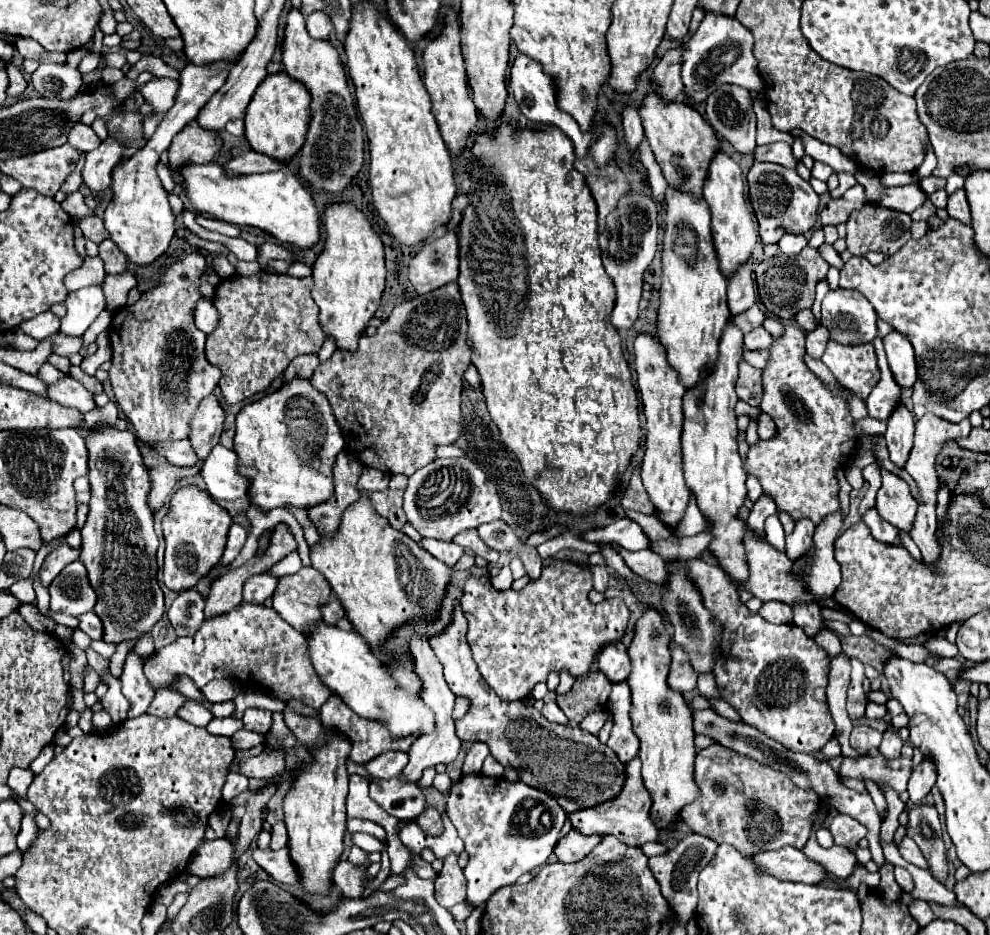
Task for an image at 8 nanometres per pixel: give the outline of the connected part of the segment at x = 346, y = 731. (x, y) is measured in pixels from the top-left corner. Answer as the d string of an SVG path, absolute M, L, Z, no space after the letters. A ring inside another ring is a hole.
M332 695L320 709L320 721L322 721L322 727L328 729L328 731L334 731L334 733L340 733L340 735L346 735L352 743L352 749L350 749L350 759L354 763L360 763L360 765L366 765L368 761L372 761L376 755L380 753L386 753L386 751L402 751L402 753L408 753L410 745L414 743L416 737L404 737L404 739L398 739L398 741L392 741L386 727L380 725L380 723L370 723L358 715L354 715L354 711L350 711L350 707L346 707L346 703L342 703L342 699L338 699L338 695Z

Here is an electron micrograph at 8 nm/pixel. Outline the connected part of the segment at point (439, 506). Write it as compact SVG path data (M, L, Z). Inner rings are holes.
M468 457L436 459L408 477L404 491L404 513L408 523L422 535L440 541L452 541L458 531L492 523L500 517L500 497L484 471Z

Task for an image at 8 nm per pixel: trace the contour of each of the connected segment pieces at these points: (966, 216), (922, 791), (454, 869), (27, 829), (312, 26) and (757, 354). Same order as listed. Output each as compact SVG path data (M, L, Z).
M962 189L954 191L952 195L948 195L946 211L948 211L948 215L952 219L958 219L960 223L970 225L970 209L968 209L968 201L966 201L966 193Z
M920 763L914 767L912 777L908 781L908 793L910 793L910 801L920 805L922 799L930 793L930 789L936 785L936 775L934 775L934 767L930 767L930 763Z
M450 853L444 857L444 867L434 885L434 897L446 909L466 899L466 877L458 865L458 855Z
M36 811L26 813L24 819L22 819L22 831L18 833L18 849L20 849L20 853L26 853L28 847L32 845L32 841L38 835L38 827L36 827L34 817L36 817Z
M314 11L306 17L306 29L314 39L328 39L332 33L332 23L322 11Z
M744 351L744 361L748 361L756 369L764 369L770 359L768 351Z

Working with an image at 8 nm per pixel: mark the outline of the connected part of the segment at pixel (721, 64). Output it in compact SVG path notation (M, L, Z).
M706 15L698 31L684 43L682 53L682 83L684 95L690 105L706 101L720 85L742 85L752 87L752 93L764 89L764 81L758 73L756 59L752 55L752 33L736 19L726 15Z

